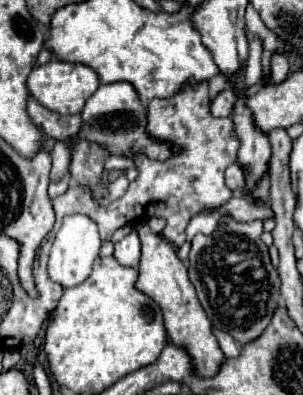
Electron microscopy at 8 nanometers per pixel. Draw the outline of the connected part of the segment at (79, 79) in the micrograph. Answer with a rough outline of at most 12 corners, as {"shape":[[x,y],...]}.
{"shape":[[52,59],[34,67],[30,93],[74,115],[100,87],[94,69]]}

